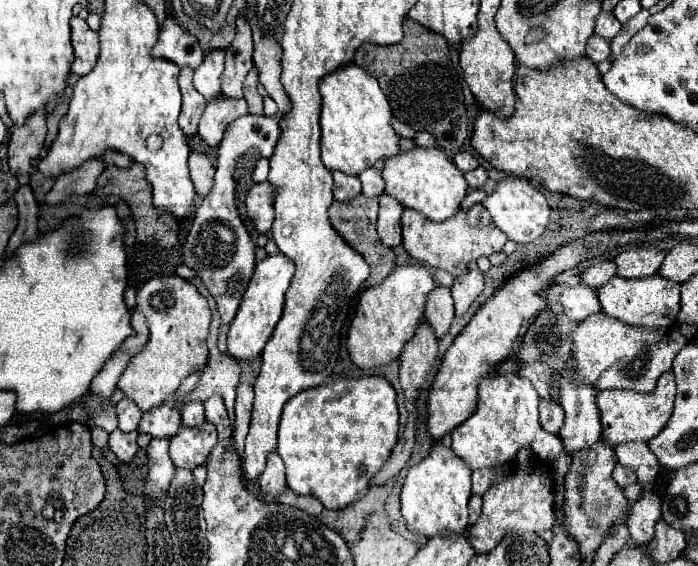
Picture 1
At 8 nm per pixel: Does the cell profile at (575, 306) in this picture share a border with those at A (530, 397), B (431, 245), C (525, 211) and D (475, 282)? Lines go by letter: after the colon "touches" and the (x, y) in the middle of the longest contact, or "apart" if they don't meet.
A: apart
B: apart
C: apart
D: apart

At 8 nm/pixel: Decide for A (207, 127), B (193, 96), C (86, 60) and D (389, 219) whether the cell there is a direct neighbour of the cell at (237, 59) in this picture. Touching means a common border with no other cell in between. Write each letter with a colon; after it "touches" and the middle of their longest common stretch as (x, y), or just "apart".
A: touches (231, 96)
B: apart
C: apart
D: apart

